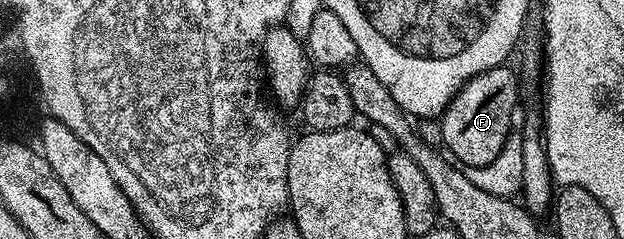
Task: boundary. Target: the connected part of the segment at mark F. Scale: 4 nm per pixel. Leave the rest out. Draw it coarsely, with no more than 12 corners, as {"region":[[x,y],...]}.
{"region":[[511,66],[464,80],[443,109],[444,145],[484,168],[513,131]]}

